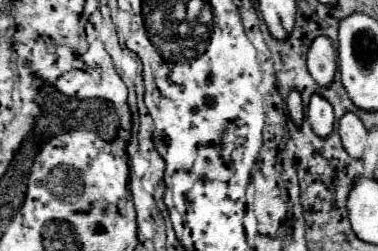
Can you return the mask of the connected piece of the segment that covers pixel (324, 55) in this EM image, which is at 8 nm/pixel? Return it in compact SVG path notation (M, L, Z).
M320 35L312 41L306 61L314 81L322 87L328 87L336 73L336 55L334 55L332 41L326 35Z

